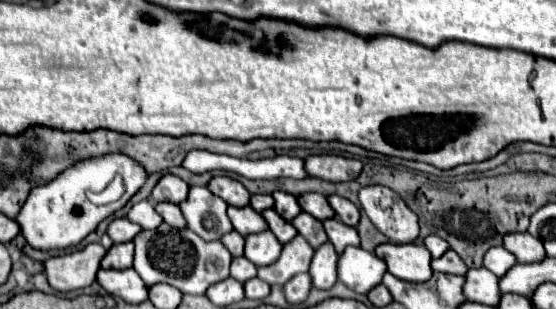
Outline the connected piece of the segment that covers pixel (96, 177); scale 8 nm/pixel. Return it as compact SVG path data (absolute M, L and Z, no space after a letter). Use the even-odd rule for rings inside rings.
M122 154L104 156L98 160L84 160L82 164L74 164L74 168L68 168L68 172L62 172L62 176L58 176L58 180L52 180L50 184L44 184L42 188L34 188L34 192L30 192L26 204L18 212L16 222L20 224L22 236L34 250L50 252L50 250L62 250L68 246L76 246L104 218L114 214L116 210L120 210L144 184L144 178L146 178L146 172L138 164L134 164L134 160L128 160L128 156L122 156ZM114 174L120 174L124 180L124 186L126 186L124 196L120 200L104 204L104 206L92 204L86 198L86 190L104 188L112 180Z

